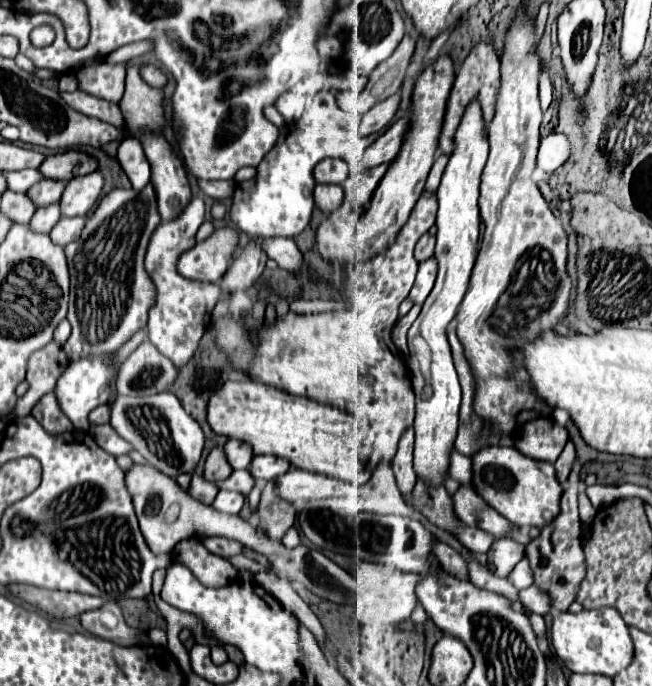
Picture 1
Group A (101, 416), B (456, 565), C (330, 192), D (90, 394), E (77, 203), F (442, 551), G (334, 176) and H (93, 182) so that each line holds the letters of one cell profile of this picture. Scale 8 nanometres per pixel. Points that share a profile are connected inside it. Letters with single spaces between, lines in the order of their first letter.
A
B F
C
D
E H
G

